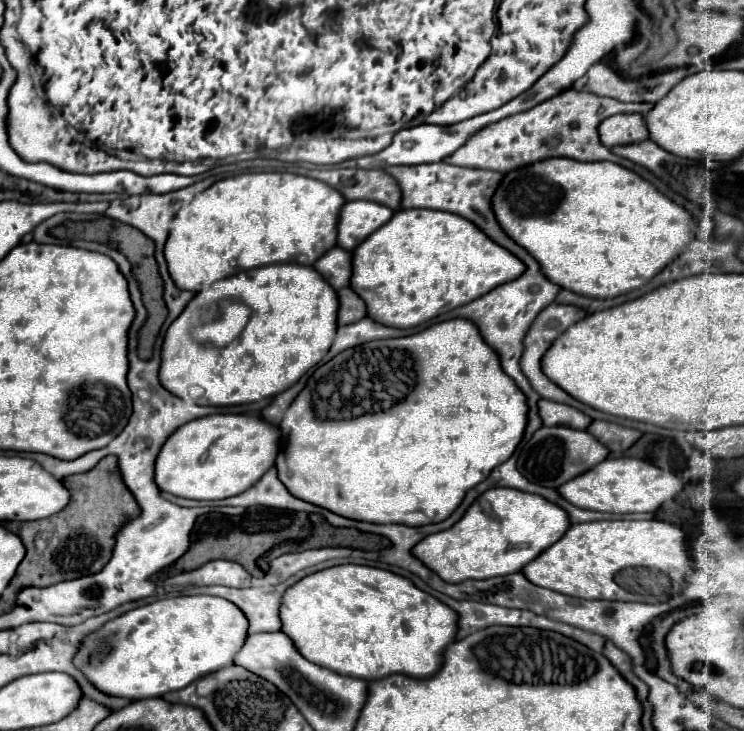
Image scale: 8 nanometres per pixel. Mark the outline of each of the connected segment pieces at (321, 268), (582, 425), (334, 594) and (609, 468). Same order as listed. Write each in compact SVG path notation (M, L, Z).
M332 247L318 263L314 263L314 269L338 291L344 287L350 287L352 279L352 253L342 247Z
M540 399L538 401L538 407L540 407L540 417L544 421L544 425L570 425L570 427L578 427L578 429L588 429L588 425L592 423L592 419L570 407L570 405L564 405L564 403L554 403L554 401L548 401L548 399Z
M352 563L300 579L284 593L280 607L282 631L306 659L366 681L394 673L432 677L444 661L444 649L456 639L456 617L450 607L418 589L410 579Z
M618 457L618 459L604 459L590 471L582 473L578 479L572 479L570 483L562 485L558 491L566 501L576 503L576 507L626 515L626 513L654 513L682 489L684 481L676 473L660 469L642 459Z

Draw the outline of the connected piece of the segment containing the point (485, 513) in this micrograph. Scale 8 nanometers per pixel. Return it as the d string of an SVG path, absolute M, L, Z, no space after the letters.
M494 487L470 505L456 525L428 535L412 549L412 553L448 583L490 579L522 571L524 565L554 545L568 529L570 517L556 503L520 489Z

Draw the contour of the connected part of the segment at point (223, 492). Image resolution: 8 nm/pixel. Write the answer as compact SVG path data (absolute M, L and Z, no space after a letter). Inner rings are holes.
M210 415L200 417L164 443L156 459L156 483L162 491L186 499L226 499L250 489L276 465L282 445L280 427L254 415Z

